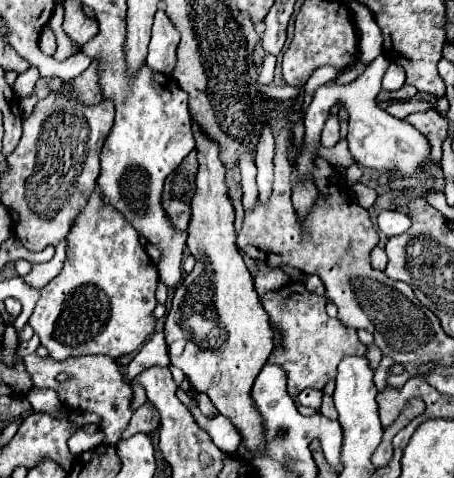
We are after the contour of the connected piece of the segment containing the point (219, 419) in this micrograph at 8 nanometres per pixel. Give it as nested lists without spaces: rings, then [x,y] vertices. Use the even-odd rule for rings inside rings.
[[[170,365],[169,367],[173,379],[177,384],[177,397],[190,409],[197,424],[209,432],[209,436],[213,438],[213,442],[227,454],[237,454],[237,446],[241,442],[241,434],[239,430],[231,424],[229,418],[223,418],[221,414],[217,414],[215,418],[207,418],[194,400],[192,400],[188,394],[186,394],[181,388],[180,384],[185,378],[185,374],[179,368]]]

